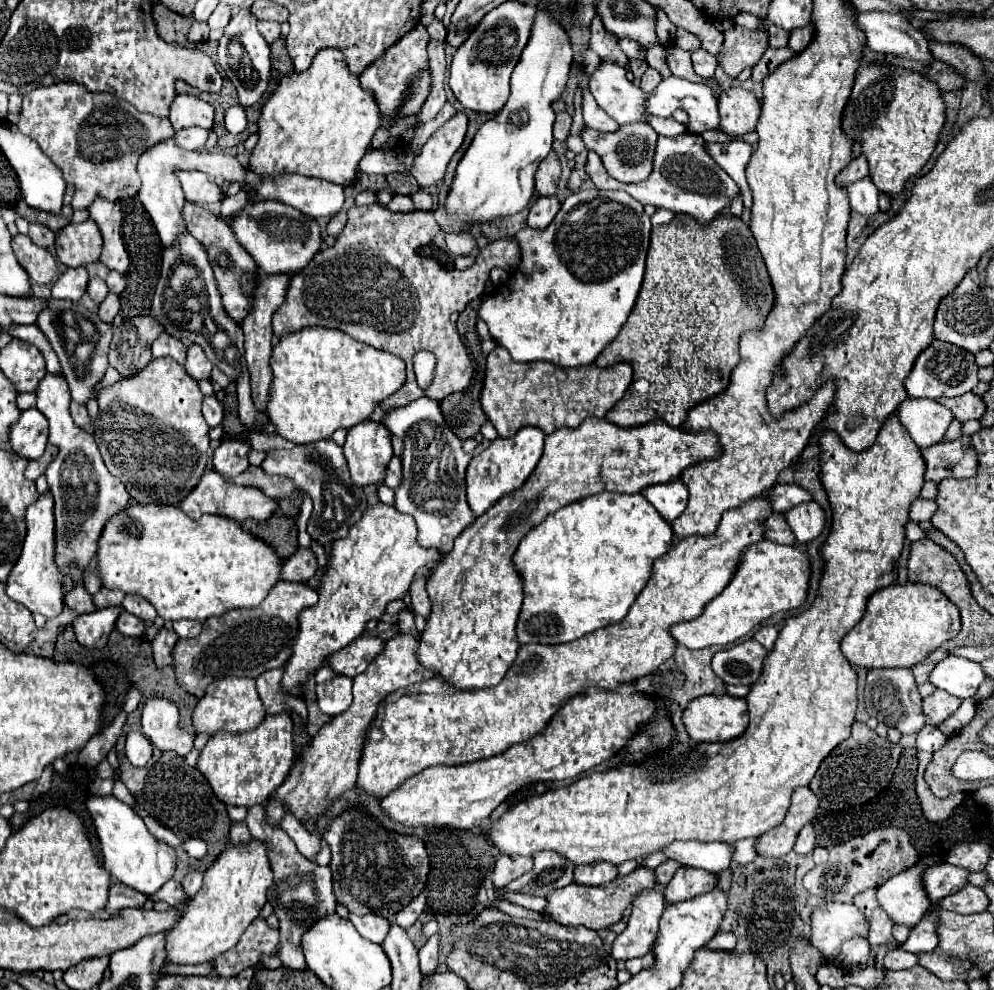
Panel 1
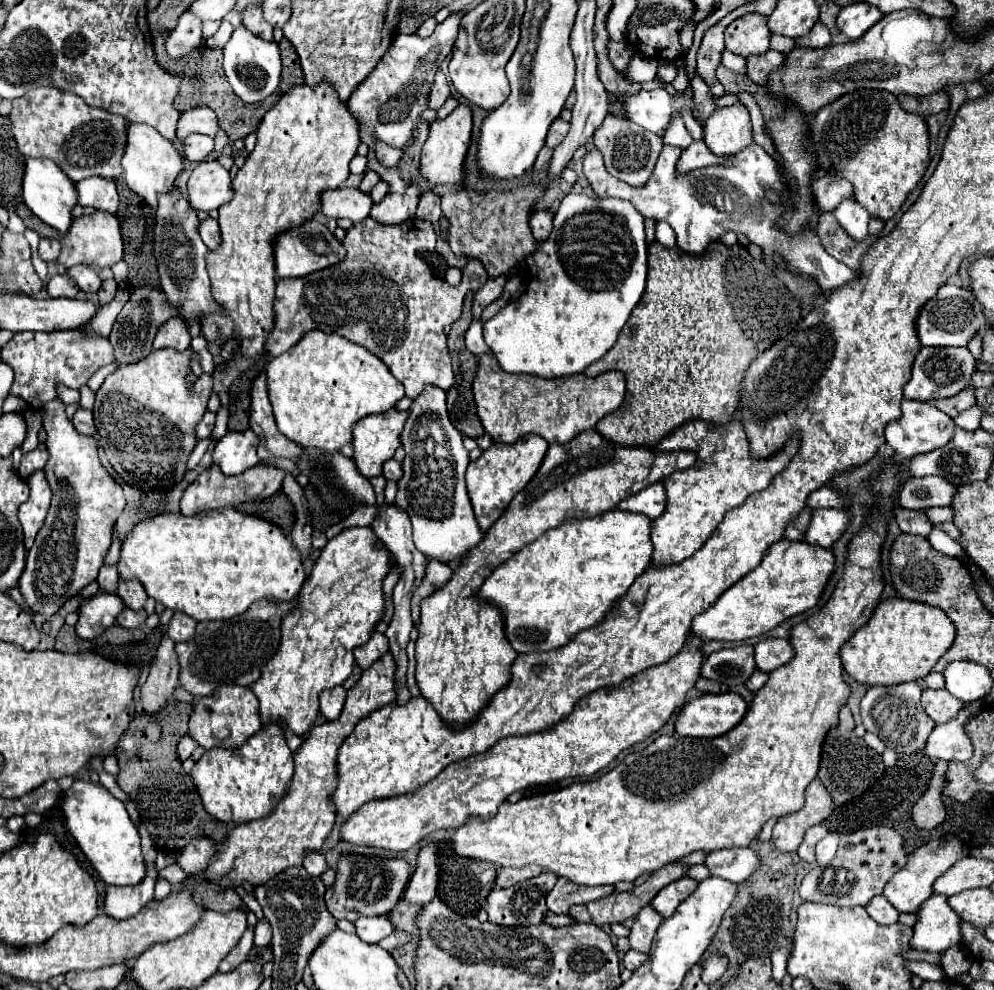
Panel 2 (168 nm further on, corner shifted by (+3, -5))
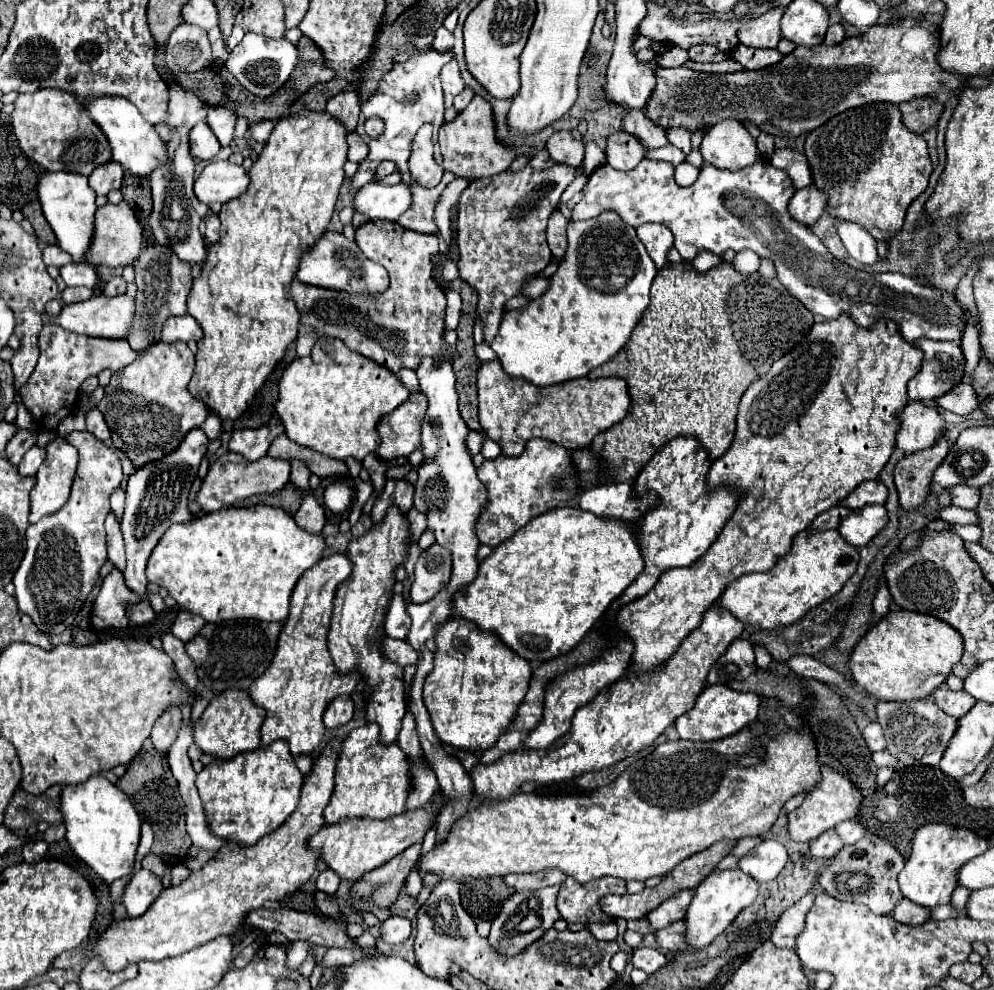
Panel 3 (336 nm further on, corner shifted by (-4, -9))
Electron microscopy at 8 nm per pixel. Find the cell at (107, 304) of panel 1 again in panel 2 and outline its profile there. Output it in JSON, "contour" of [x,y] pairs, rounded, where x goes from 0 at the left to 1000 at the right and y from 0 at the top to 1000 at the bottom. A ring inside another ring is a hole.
{"contour":[[[114,282],[104,284],[104,288],[102,288],[100,296],[98,296],[98,300],[100,300],[100,308],[108,308],[108,306],[116,300],[116,296],[118,296],[118,286],[116,286]]]}

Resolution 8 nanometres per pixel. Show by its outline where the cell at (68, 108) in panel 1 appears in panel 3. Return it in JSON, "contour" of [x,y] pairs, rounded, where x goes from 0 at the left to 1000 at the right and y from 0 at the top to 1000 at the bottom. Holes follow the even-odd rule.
{"contour":[[[38,90],[34,94],[18,96],[14,102],[12,128],[26,159],[42,167],[46,173],[72,173],[89,177],[99,167],[113,161],[111,146],[101,128],[95,126],[87,114],[82,114],[76,98],[62,90]]]}

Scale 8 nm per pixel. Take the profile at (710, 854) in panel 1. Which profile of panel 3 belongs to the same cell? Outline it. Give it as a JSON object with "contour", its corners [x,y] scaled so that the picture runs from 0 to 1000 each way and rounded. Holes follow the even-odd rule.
{"contour":[[[771,847],[763,856],[759,856],[753,864],[748,864],[742,876],[761,890],[769,892],[781,888],[781,884],[789,878],[791,868],[793,868],[791,856],[781,847]]]}

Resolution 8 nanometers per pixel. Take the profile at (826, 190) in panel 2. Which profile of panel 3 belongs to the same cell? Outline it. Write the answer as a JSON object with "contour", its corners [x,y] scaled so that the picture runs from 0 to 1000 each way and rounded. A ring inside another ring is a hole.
{"contour":[[[809,189],[799,195],[793,207],[795,219],[799,219],[807,227],[819,227],[823,219],[831,213],[831,195],[823,193],[821,189]]]}

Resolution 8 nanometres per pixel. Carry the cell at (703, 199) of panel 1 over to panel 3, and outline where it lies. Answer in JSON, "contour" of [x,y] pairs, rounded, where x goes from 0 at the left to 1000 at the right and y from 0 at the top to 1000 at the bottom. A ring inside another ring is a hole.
{"contour":[[[648,161],[630,175],[614,167],[600,169],[586,191],[584,205],[575,211],[575,223],[590,223],[608,213],[620,213],[636,229],[666,225],[676,233],[686,262],[698,262],[706,252],[720,258],[726,258],[730,252],[757,252],[761,258],[779,264],[783,284],[819,318],[829,322],[853,318],[865,330],[877,330],[885,322],[895,322],[915,346],[922,342],[968,342],[970,314],[958,298],[948,298],[942,290],[928,288],[907,276],[871,276],[839,262],[815,229],[795,219],[791,207],[797,197],[793,177],[779,171],[773,163],[761,163],[744,173],[708,167],[698,187],[684,189],[678,183],[678,169],[674,165]]]}

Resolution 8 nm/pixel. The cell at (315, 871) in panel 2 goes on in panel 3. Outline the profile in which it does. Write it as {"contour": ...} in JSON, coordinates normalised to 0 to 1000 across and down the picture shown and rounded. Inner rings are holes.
{"contour":[[[332,878],[324,880],[324,882],[322,882],[322,886],[318,888],[318,896],[320,896],[320,900],[332,902],[332,904],[336,904],[336,902],[338,902],[340,894],[342,894],[342,886],[340,886],[336,880],[332,882]]]}

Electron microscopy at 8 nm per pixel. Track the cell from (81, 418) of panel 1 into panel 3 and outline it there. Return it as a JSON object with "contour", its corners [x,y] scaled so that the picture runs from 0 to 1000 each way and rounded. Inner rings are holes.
{"contour":[[[93,413],[87,421],[87,435],[91,435],[93,439],[97,439],[101,445],[111,443],[111,433],[103,421],[103,417],[99,413]]]}

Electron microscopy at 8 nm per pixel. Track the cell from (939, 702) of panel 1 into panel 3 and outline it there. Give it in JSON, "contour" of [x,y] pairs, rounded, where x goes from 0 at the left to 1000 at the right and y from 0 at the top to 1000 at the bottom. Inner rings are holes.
{"contour":[[[952,692],[944,694],[938,700],[938,706],[948,718],[952,718],[958,724],[972,722],[976,718],[976,714],[982,710],[982,706],[976,704],[972,698],[956,698]]]}

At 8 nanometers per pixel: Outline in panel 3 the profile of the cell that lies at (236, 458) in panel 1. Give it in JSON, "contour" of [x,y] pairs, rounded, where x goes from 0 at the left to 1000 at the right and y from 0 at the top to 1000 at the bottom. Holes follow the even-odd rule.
{"contour":[[[282,427],[266,429],[266,431],[260,431],[260,433],[233,435],[231,456],[245,460],[249,466],[258,466],[264,460],[268,460],[272,447],[284,437],[286,437],[286,431]]]}

